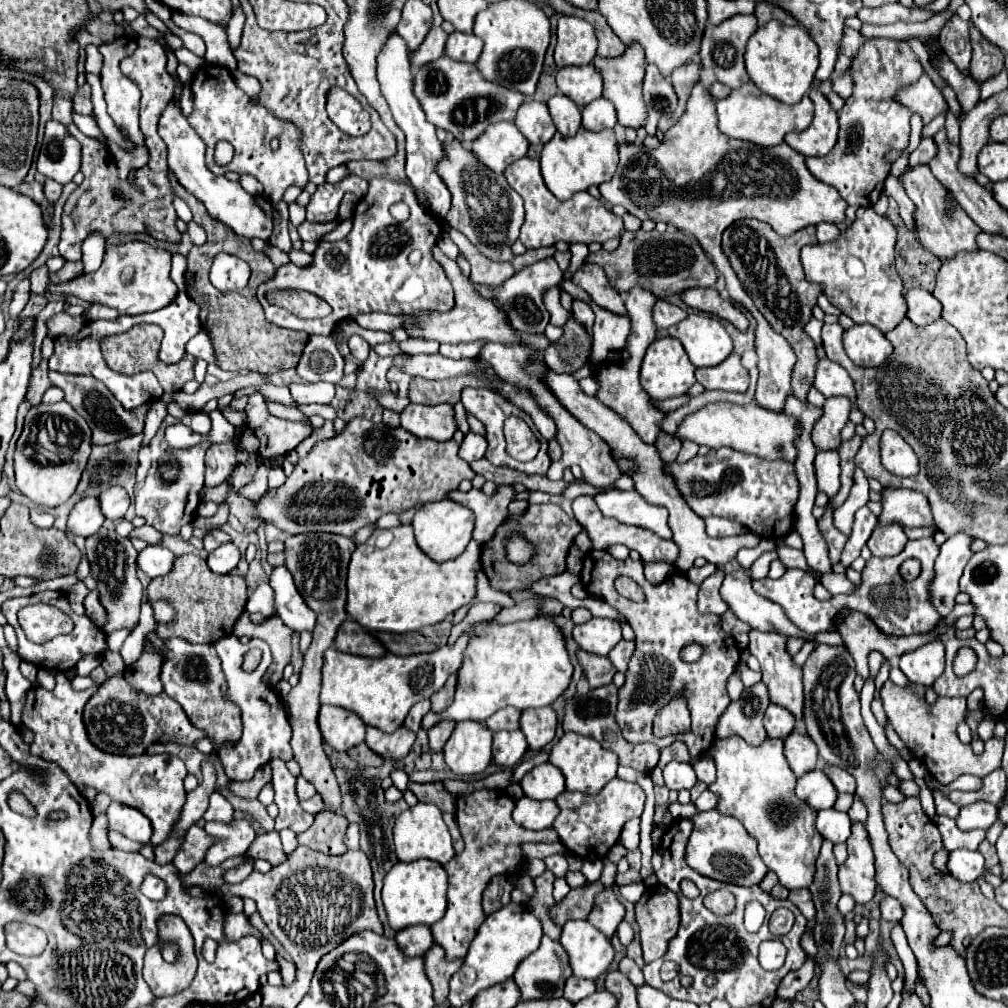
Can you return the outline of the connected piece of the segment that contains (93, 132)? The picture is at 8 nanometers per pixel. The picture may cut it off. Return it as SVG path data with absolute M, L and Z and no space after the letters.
M72 110L72 118L74 118L74 124L76 124L86 136L98 138L98 140L102 140L102 144L106 144L106 138L104 138L102 130L98 128L96 118L92 118L92 116L80 116L80 114L76 114L74 110Z

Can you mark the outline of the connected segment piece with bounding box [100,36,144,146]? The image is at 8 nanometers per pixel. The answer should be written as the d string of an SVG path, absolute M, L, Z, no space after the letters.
M122 36L110 44L102 44L100 46L100 52L104 56L104 68L100 72L100 78L102 78L102 90L104 90L104 100L108 104L108 114L112 116L112 120L116 122L118 128L126 130L130 140L136 144L136 146L142 146L144 144L144 136L138 128L138 88L134 82L130 82L122 72L120 72L120 62L130 56L132 52L136 50L136 40L130 38L130 36Z

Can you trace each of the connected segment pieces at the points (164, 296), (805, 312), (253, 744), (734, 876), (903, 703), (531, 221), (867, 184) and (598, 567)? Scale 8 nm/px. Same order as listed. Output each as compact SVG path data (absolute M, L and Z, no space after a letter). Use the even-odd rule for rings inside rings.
M142 240L110 244L106 248L104 262L96 272L80 274L76 280L68 280L68 284L48 284L46 290L72 294L90 304L94 302L104 304L116 308L120 314L136 316L136 314L156 312L168 306L178 294L178 288L170 278L170 260L172 260L170 252Z
M744 218L730 224L724 230L724 242L722 242L732 268L736 270L744 288L750 292L756 308L772 324L772 328L792 344L798 358L792 370L792 392L802 402L808 402L806 394L812 386L814 366L818 362L814 352L814 342L812 338L808 338L808 334L804 334L804 324L810 320L812 306L816 304L816 298L822 294L822 288L820 284L812 284L806 280L804 268L800 264L800 250L806 244L816 244L816 242L818 242L816 226L806 226L794 232L792 236L784 238L776 234L770 224L756 218Z
M230 634L224 640L218 640L214 644L220 660L222 660L222 670L226 682L228 682L228 690L226 690L226 698L230 702L234 702L240 712L242 712L242 736L236 744L222 744L218 748L218 758L224 766L224 772L230 780L250 780L254 776L254 772L272 760L272 756L280 756L282 760L290 760L292 758L292 748L290 748L290 736L292 736L292 728L284 710L284 704L280 700L280 696L276 694L274 688L264 686L262 677L268 666L272 664L272 656L270 656L270 648L264 640L250 640L248 644L242 644L238 640L238 636ZM250 648L260 648L262 650L262 662L260 666L253 672L246 672L240 668L242 666L242 656L250 650Z
M708 810L696 814L692 822L694 830L686 846L686 862L696 872L738 886L754 886L762 882L762 878L768 874L768 868L760 860L760 854L756 852L756 840L752 840L752 836L744 832L740 820L736 820L734 816L722 816L716 810Z
M886 680L880 690L880 700L896 734L908 746L912 756L926 764L930 776L936 778L940 784L948 784L962 774L974 774L984 778L996 768L1000 768L1000 760L1004 754L1002 738L990 738L984 754L976 756L972 748L968 744L962 744L956 734L958 724L966 716L966 698L938 698L934 704L928 704L924 692L924 686L910 684L906 688L900 688L892 680Z
M528 156L518 158L504 170L504 176L506 176L508 184L524 198L526 220L522 224L520 240L526 248L540 248L540 246L550 246L550 244L554 246L560 240L564 240L568 244L572 244L572 242L604 244L608 238L614 238L624 230L622 218L618 218L612 210L604 208L602 200L592 198L588 192L578 192L568 202L560 202L556 196L552 196L552 192L546 188L544 180L542 180L538 158L528 158Z
M870 38L852 60L850 74L854 78L854 92L838 114L838 142L826 156L812 156L806 164L818 180L834 186L850 206L872 206L880 198L884 178L890 172L890 164L884 160L886 152L894 148L904 150L910 140L912 112L896 104L896 92L914 84L924 74L924 68L906 42Z
M590 550L584 556L582 562L582 586L584 590L614 606L626 622L632 626L636 634L636 652L632 654L632 660L628 662L626 670L626 682L618 690L618 710L616 710L616 722L622 730L624 740L630 744L642 744L652 742L658 748L664 748L672 742L672 738L654 738L652 736L652 720L676 692L684 692L684 698L688 700L688 710L692 714L692 730L682 736L682 742L690 750L690 764L696 764L704 752L714 742L714 728L718 724L720 714L726 710L730 698L726 692L726 680L734 672L740 650L732 636L726 636L722 630L721 618L715 614L701 614L696 608L696 592L698 586L690 582L684 574L674 572L670 574L662 584L652 586L644 578L644 562L638 560L616 560L606 550ZM618 576L632 578L642 590L644 590L644 602L632 602L624 596L620 596L614 588L614 580ZM688 644L700 644L702 656L696 662L684 662L680 658L680 650Z

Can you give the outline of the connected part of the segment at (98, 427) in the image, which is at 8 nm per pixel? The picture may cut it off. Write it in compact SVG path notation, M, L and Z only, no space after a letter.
M48 372L48 378L52 380L52 386L58 386L64 392L66 402L88 422L92 430L92 444L112 444L116 440L122 440L124 436L134 436L142 434L144 428L144 418L150 410L150 402L142 404L140 408L126 410L114 396L112 392L98 382L92 376L72 376L72 374L60 374L60 372Z

